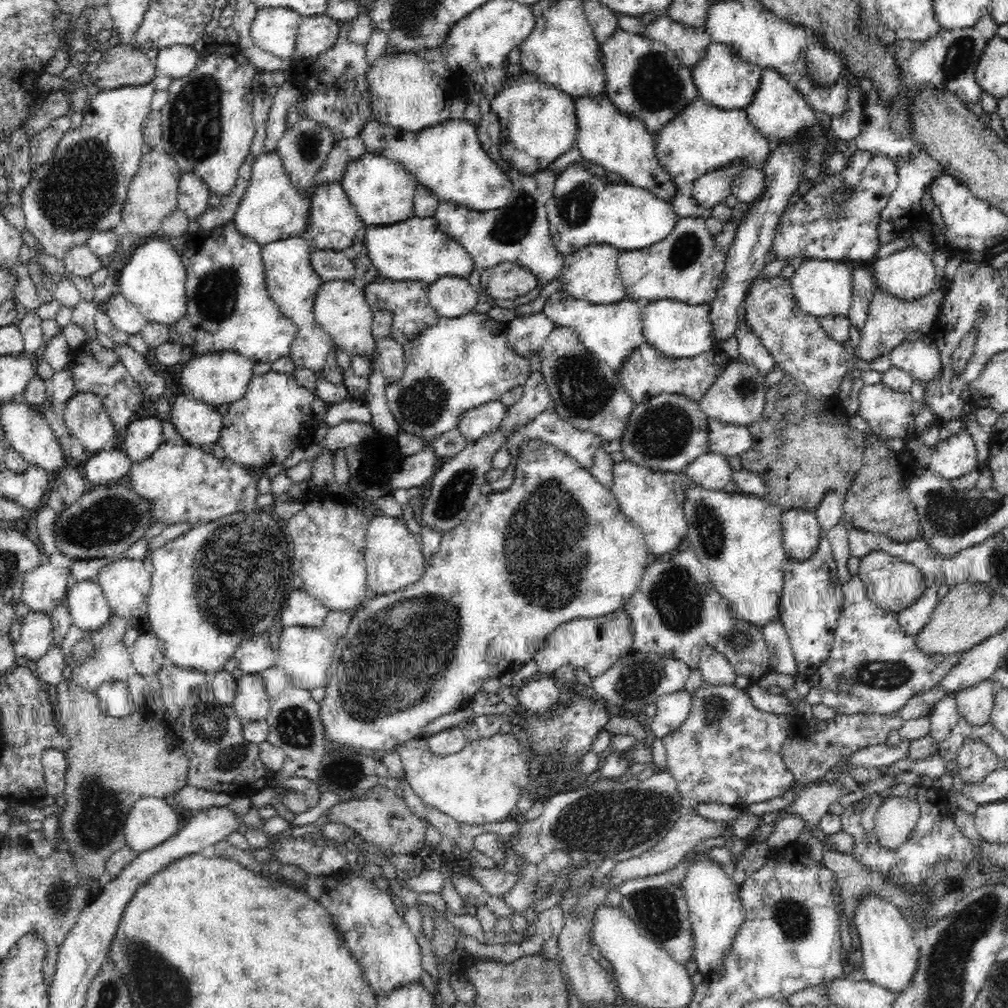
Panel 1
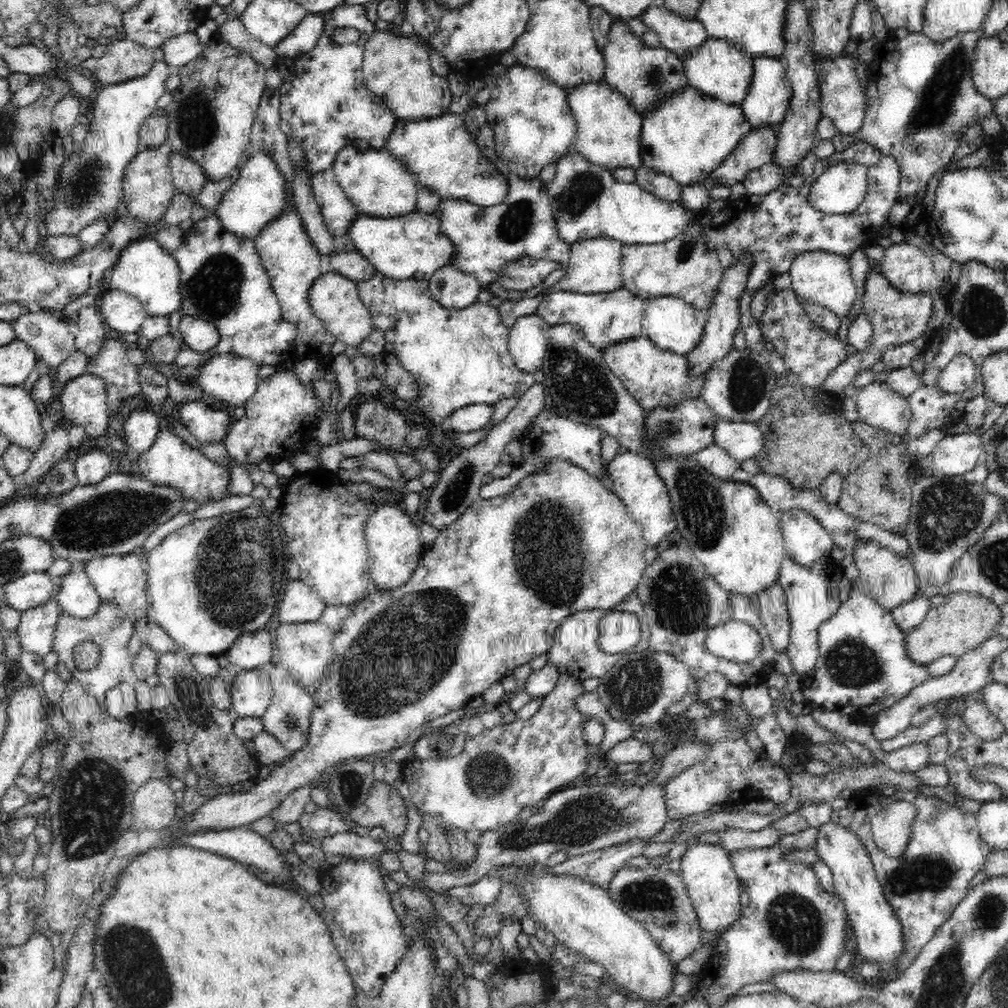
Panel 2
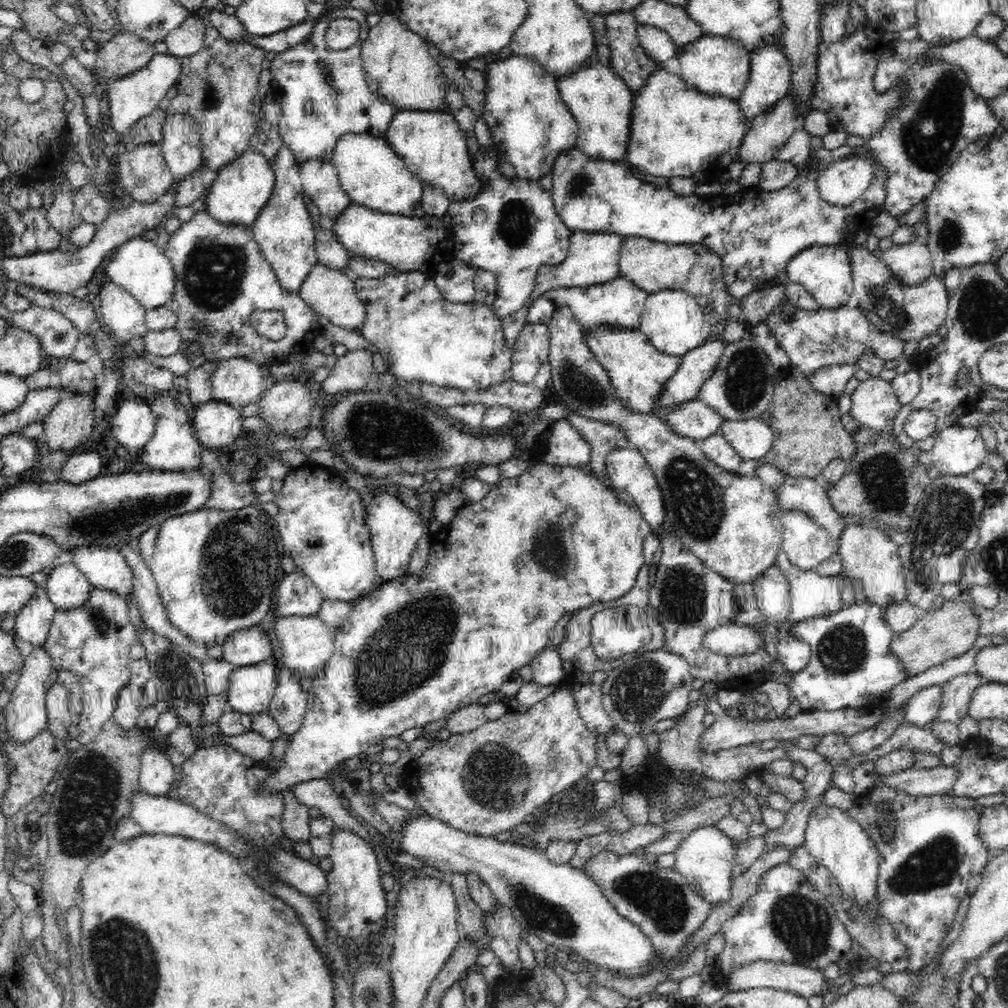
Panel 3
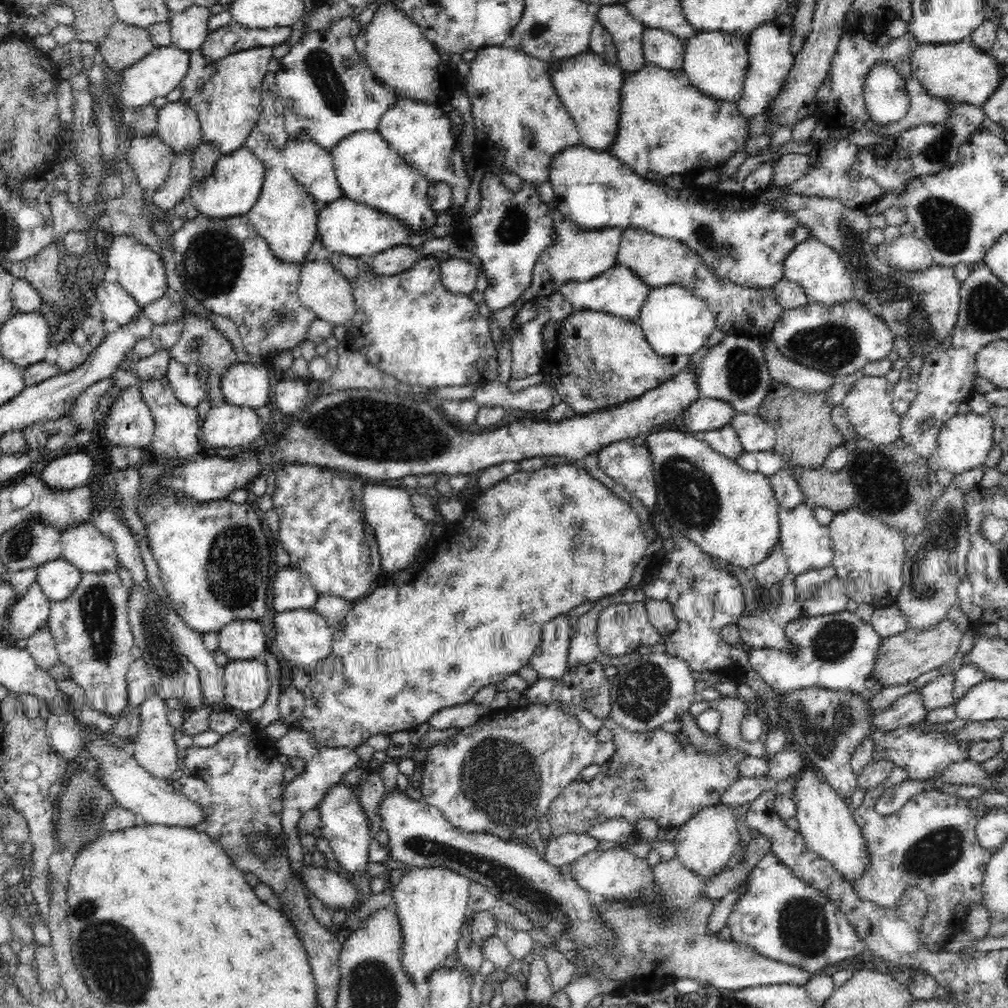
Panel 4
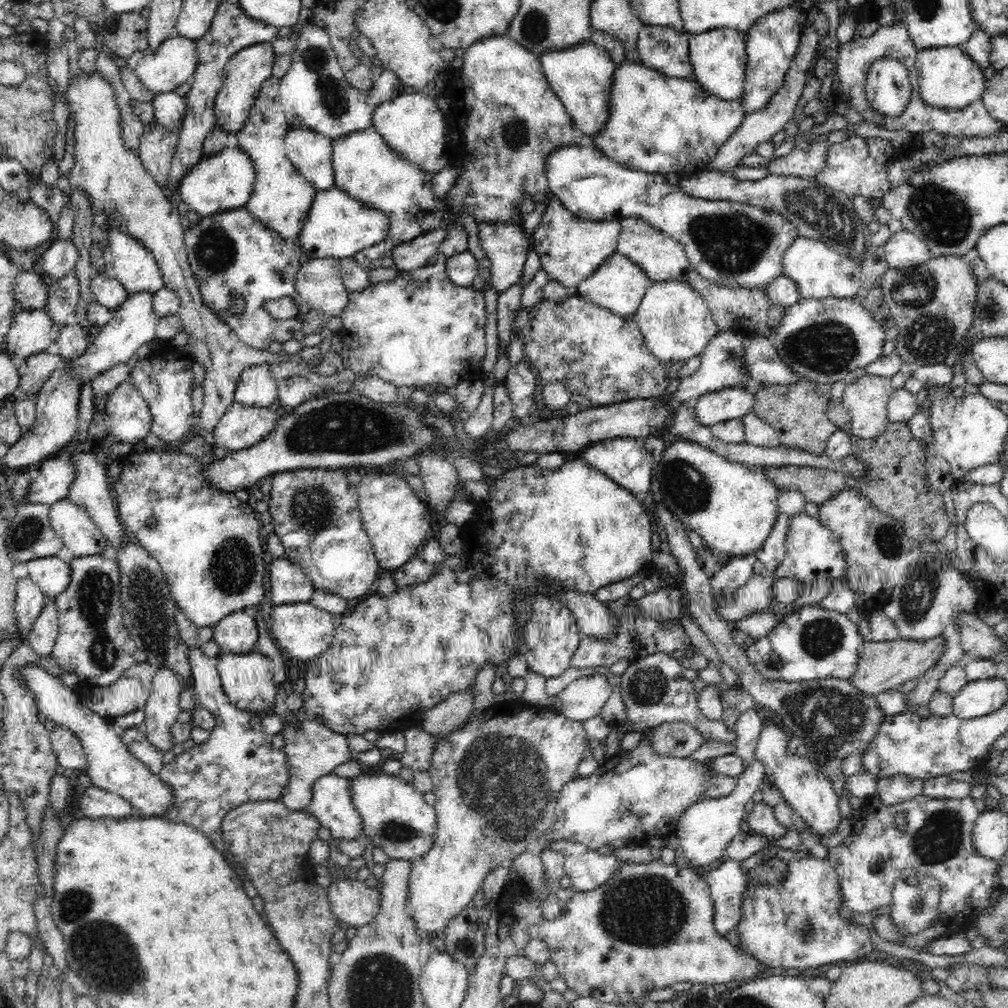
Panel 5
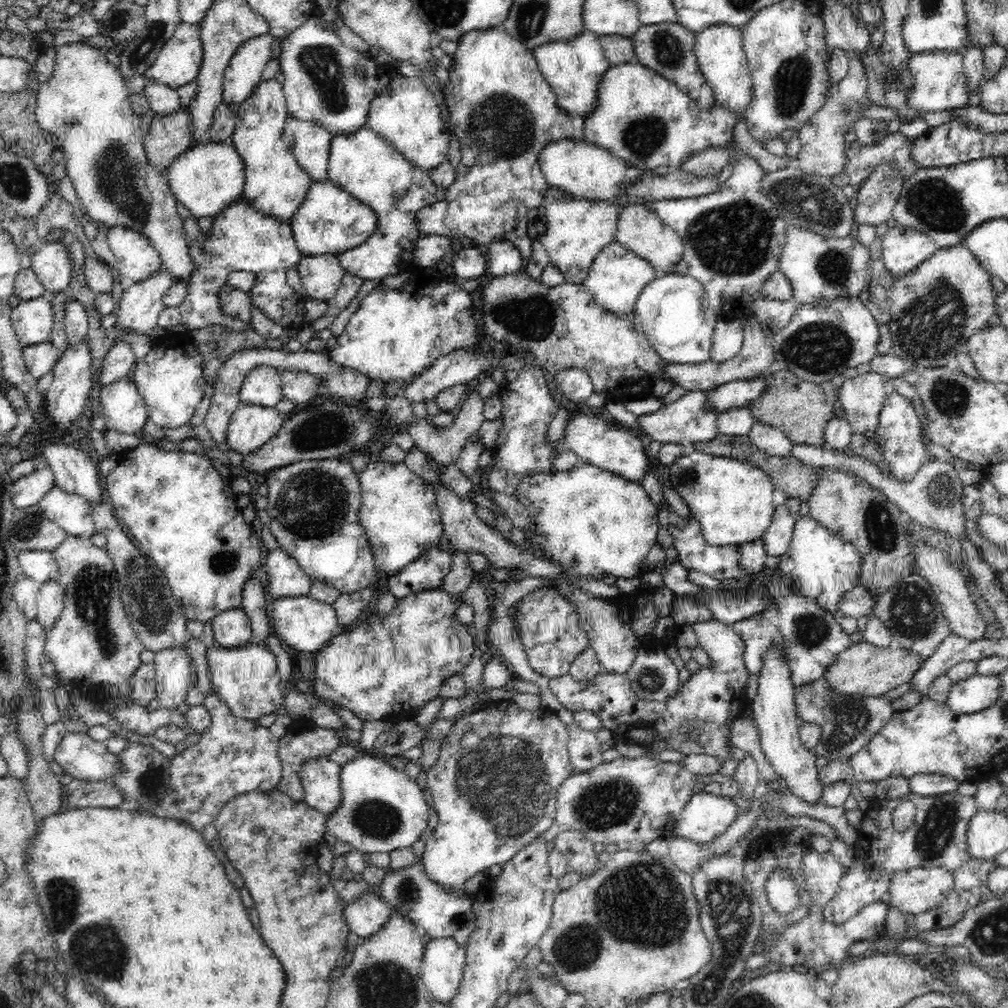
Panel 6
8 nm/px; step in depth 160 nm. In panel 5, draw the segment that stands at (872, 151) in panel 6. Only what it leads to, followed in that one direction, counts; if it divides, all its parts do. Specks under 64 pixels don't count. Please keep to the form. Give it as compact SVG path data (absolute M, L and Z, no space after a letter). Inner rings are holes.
M850 135L843 142L830 144L826 166L822 172L818 172L814 179L824 186L842 192L852 200L880 200L887 191L890 191L890 179L888 179L888 164L879 163L869 154L865 138Z

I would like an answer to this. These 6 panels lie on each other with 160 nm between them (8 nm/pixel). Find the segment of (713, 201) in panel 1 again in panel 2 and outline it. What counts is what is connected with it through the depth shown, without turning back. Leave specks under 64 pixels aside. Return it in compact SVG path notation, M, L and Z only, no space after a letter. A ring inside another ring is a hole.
M767 126L752 128L740 140L738 146L722 164L710 172L708 189L712 190L714 184L722 183L728 186L743 181L746 175L762 164L772 163L778 142L778 128Z

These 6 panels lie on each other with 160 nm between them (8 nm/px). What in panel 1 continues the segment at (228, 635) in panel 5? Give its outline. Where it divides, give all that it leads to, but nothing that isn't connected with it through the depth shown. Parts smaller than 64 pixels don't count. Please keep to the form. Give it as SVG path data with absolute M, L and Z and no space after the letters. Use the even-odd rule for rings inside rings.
M256 634L242 640L234 651L233 660L243 673L258 675L276 666L277 653L267 634Z

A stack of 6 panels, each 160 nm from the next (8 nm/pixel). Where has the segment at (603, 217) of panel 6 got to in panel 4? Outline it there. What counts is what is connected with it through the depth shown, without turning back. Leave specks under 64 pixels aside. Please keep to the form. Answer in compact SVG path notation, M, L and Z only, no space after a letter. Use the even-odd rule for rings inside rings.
M553 208L555 243L545 248L535 264L530 286L525 290L525 304L536 297L548 297L562 284L592 280L616 265L617 254L622 238L622 229L583 229L574 224L558 209Z

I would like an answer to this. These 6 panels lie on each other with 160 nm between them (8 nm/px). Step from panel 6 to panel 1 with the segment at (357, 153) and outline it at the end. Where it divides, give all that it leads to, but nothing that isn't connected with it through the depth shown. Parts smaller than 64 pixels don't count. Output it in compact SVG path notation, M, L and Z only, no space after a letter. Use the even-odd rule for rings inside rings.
M365 153L359 160L348 164L340 183L365 226L396 224L414 216L414 195L419 184L414 175L398 162Z

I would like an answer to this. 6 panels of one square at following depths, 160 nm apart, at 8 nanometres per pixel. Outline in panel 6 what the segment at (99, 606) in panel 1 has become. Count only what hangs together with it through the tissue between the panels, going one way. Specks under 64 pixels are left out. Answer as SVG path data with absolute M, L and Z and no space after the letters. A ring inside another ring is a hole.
M21 550L18 552L18 562L20 570L40 585L50 579L59 579L58 563L53 552Z

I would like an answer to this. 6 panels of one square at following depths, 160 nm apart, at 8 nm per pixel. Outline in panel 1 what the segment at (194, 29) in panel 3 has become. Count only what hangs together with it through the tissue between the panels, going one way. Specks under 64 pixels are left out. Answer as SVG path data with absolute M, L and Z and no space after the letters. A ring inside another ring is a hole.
M175 44L159 50L155 65L158 74L169 76L173 80L190 74L198 64L198 51L192 46Z

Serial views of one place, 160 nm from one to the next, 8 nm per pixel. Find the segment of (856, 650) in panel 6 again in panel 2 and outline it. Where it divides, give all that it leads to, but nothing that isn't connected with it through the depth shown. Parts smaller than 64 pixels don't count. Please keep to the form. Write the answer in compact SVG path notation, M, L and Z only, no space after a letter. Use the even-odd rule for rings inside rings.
M954 592L936 607L930 607L926 618L906 636L906 652L914 664L930 664L941 656L962 656L978 648L994 631L1002 618L1001 608L971 592Z

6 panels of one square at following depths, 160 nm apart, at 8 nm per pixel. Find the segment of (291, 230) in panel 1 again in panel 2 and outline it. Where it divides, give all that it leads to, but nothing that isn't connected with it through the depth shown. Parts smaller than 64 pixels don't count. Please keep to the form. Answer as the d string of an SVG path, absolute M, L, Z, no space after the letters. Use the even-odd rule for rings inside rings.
M252 151L248 160L239 168L238 178L221 198L215 208L215 215L228 232L253 239L260 231L286 210L288 190L286 180L277 164L263 151Z

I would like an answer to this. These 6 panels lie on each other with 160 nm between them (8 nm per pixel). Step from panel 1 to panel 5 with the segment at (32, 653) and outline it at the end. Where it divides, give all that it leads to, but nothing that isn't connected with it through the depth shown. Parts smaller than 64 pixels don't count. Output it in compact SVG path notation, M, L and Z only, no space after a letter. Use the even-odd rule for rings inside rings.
M30 578L17 582L14 614L21 633L28 633L43 609L46 600L42 589Z

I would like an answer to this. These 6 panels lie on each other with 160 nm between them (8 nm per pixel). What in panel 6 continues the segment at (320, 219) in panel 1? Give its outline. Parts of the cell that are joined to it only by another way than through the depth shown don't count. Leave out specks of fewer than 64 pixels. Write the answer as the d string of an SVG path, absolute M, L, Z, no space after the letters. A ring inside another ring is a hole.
M289 114L285 120L283 136L290 143L298 164L313 181L328 180L332 133L316 123L298 120Z

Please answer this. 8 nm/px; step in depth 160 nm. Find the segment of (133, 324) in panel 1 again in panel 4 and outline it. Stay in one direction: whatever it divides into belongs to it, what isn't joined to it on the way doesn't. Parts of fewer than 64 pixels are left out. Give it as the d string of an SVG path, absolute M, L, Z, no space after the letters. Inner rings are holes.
M101 281L96 287L95 295L100 303L104 320L113 320L118 327L131 323L140 310L139 304L118 282Z

